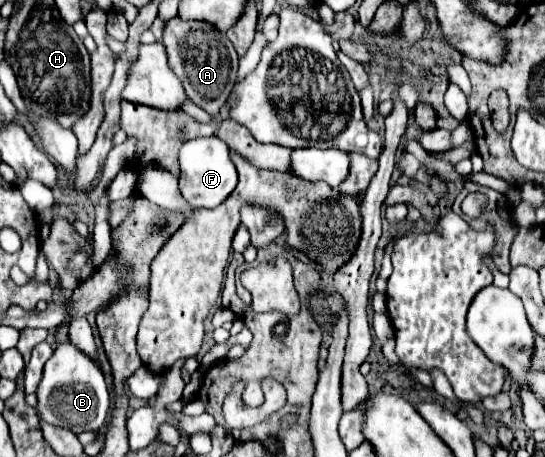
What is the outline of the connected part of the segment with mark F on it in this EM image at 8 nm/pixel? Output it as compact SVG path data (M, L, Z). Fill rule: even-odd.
M217 135L197 137L197 139L187 141L181 147L179 163L181 163L179 189L181 189L181 195L187 201L191 201L191 205L217 207L227 199L227 195L237 185L237 169L229 157L229 147Z

